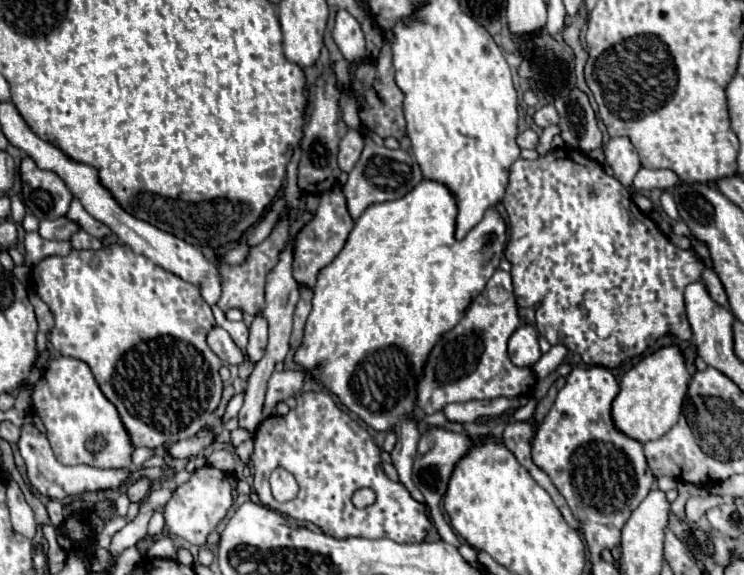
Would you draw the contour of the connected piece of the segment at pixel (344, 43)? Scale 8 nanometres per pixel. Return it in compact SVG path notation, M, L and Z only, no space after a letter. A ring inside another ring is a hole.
M344 9L336 13L336 25L332 31L332 37L336 45L340 47L342 55L352 63L360 63L366 57L366 47L364 47L364 33L360 29L360 23Z

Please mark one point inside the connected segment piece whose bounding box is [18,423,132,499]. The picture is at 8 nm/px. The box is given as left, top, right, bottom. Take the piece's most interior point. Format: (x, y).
(47, 477)

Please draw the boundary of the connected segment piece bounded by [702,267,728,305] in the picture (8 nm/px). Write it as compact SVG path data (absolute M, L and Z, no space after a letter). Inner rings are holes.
M706 267L706 269L702 271L702 283L704 283L708 295L710 295L718 305L724 305L724 303L728 301L726 295L724 295L724 287L722 287L720 279L716 277L716 273L714 273L710 267Z

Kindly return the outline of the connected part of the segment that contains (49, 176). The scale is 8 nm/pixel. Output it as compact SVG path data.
M30 157L22 159L22 199L38 219L58 219L68 213L74 199L66 183L52 171L38 169Z

